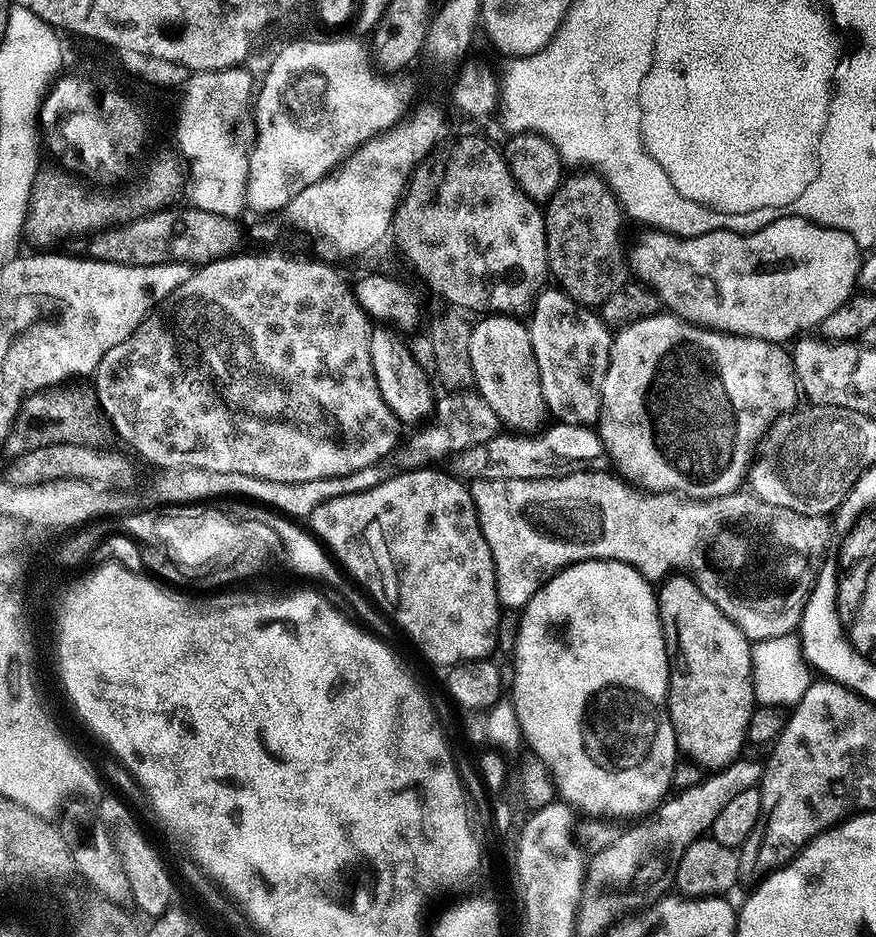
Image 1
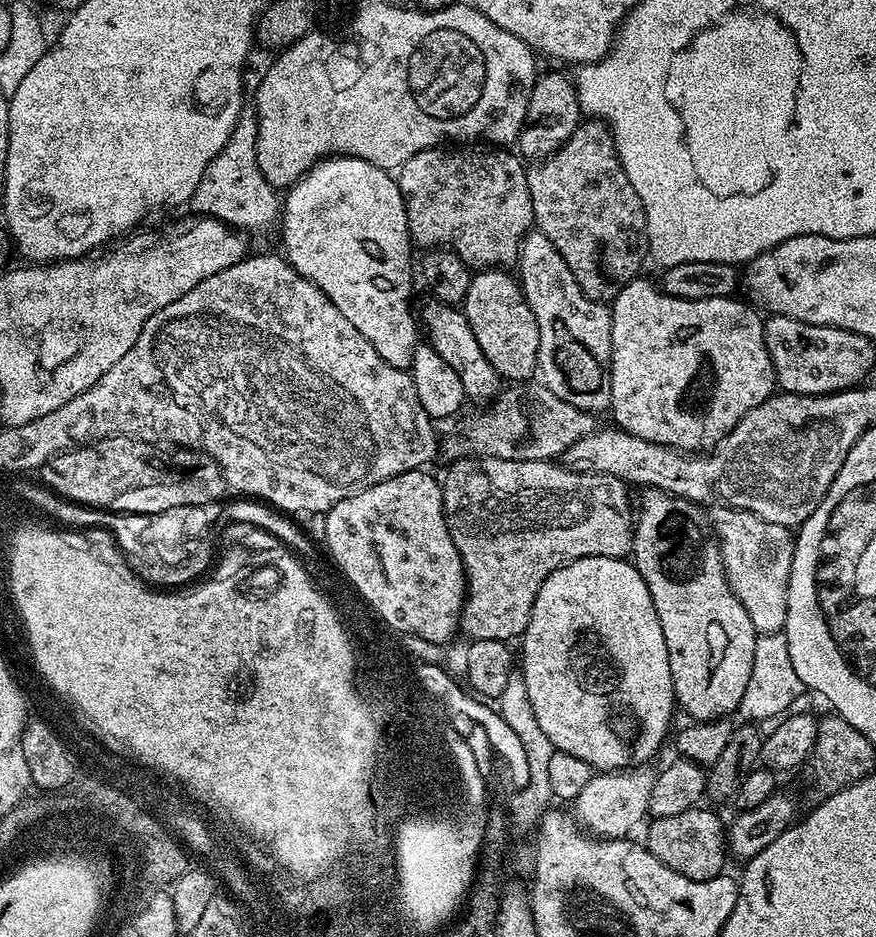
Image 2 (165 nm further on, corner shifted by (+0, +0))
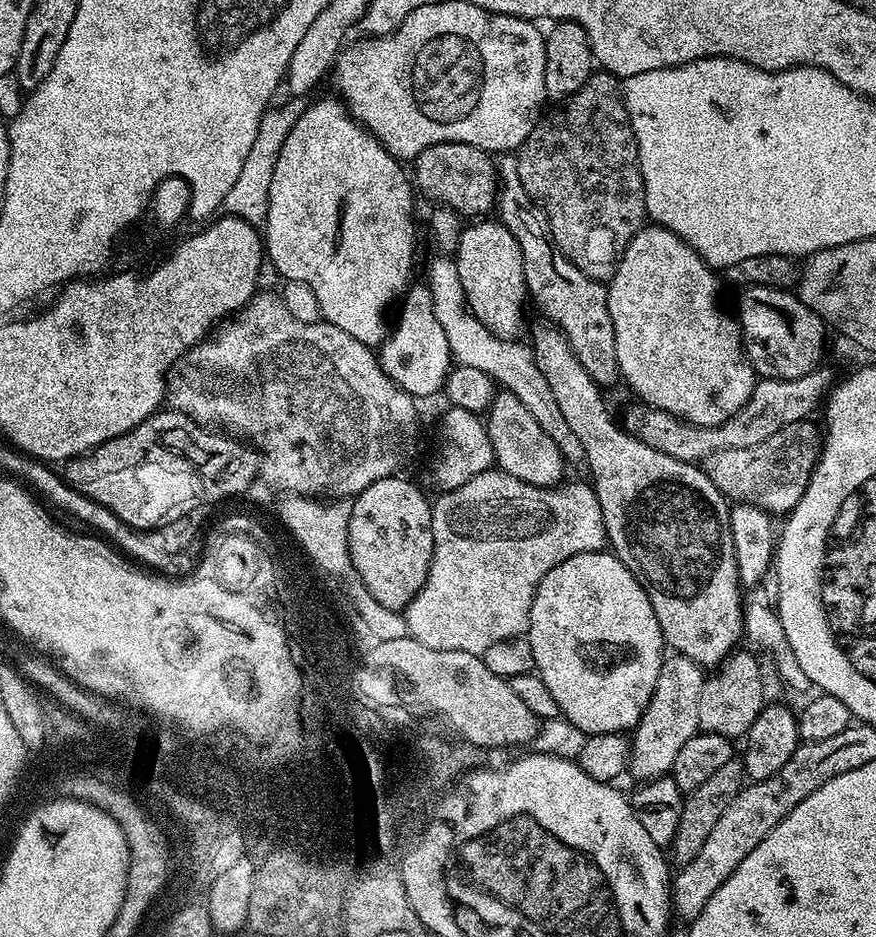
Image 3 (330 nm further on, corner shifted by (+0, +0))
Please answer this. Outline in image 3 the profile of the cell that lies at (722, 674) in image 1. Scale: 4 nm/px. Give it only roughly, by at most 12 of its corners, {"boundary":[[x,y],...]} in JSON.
{"boundary":[[551,322],[532,354],[607,543],[673,653],[737,651],[729,501],[703,467],[612,421]]}

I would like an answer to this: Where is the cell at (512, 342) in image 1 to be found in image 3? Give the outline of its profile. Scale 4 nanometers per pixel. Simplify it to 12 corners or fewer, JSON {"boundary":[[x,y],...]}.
{"boundary":[[496,218],[454,253],[468,309],[517,339],[529,303],[522,246]]}

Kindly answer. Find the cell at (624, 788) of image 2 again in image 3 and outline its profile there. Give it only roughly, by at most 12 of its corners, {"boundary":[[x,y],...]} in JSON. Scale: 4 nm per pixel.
{"boundary":[[665,659],[630,738],[636,782],[669,775],[700,731],[705,669]]}

